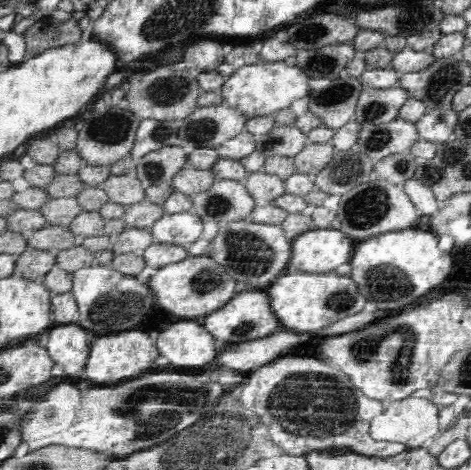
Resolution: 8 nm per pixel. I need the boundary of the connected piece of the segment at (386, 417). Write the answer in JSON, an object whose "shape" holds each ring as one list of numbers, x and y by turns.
{"shape":[[408,396,396,403,387,403,383,412,372,419,370,424,371,435,377,441,396,441,404,443,408,450,426,446,439,433,440,422,438,421,438,407,436,402,428,398]]}

